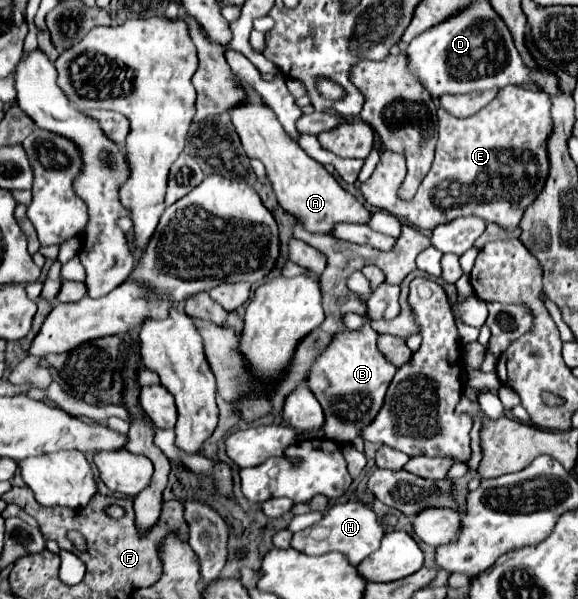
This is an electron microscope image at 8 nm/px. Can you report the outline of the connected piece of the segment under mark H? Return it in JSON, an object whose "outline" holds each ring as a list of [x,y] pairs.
{"outline":[[[348,500],[344,504],[334,504],[334,506],[326,508],[324,516],[318,524],[314,524],[302,532],[296,532],[292,536],[290,546],[308,556],[322,556],[326,552],[338,550],[338,552],[346,554],[350,564],[356,566],[366,556],[370,556],[374,550],[378,550],[382,534],[384,534],[384,528],[382,528],[380,520],[376,518],[374,510],[358,500]]]}

